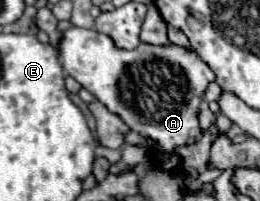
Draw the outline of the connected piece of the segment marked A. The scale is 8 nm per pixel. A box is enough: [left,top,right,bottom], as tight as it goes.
[59,27,215,173]

